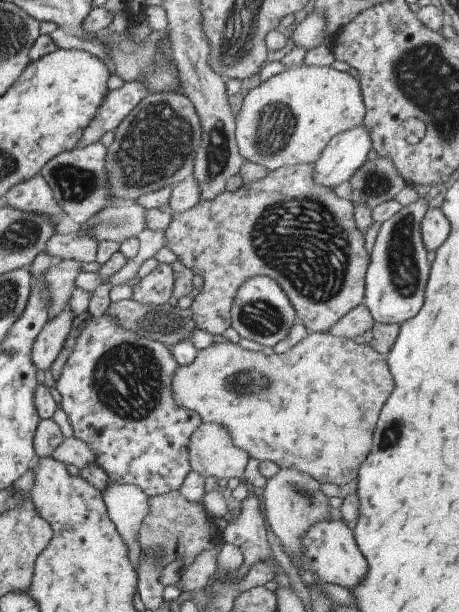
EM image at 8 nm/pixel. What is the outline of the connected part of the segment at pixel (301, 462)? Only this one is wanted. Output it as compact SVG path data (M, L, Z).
M321 332L307 333L302 341L299 341L287 352L283 354L273 352L269 356L265 356L259 351L248 352L247 349L241 349L239 345L227 341L225 343L215 343L211 347L199 350L198 355L190 365L178 365L177 370L172 374L170 387L175 404L194 412L201 422L210 422L222 426L230 436L232 445L245 451L248 458L256 459L258 462L271 461L274 465L277 465L278 469L296 470L309 475L319 484L341 485L356 479L357 467L360 467L361 461L367 457L369 447L371 447L371 433L373 433L373 427L375 427L375 421L377 421L377 413L379 413L383 401L389 397L389 393L393 389L393 379L391 379L385 363L385 357L376 353L368 345L357 345L350 338L332 337L330 334Z

